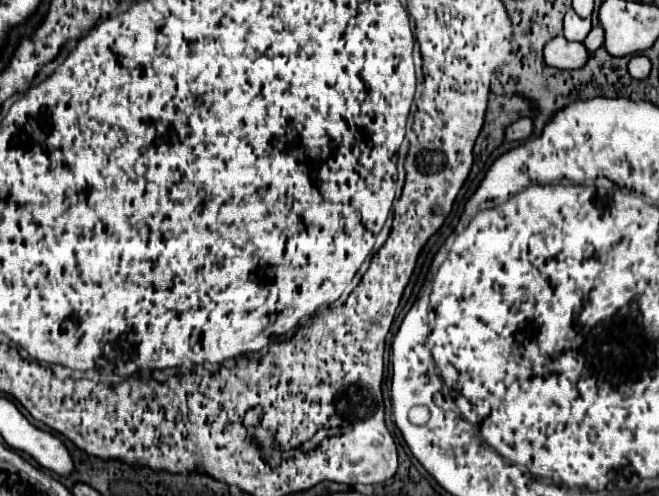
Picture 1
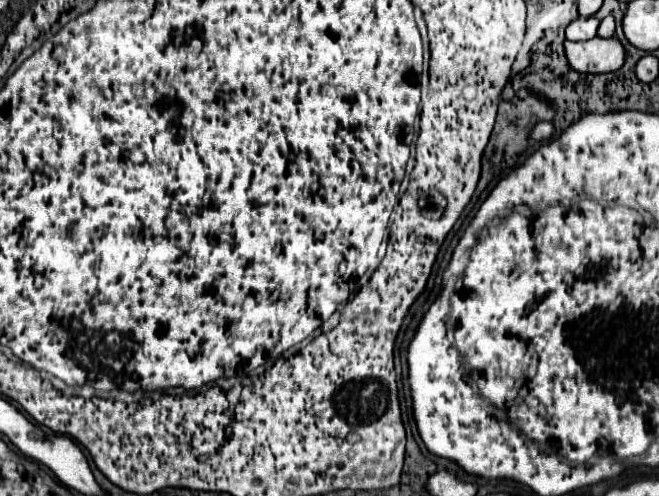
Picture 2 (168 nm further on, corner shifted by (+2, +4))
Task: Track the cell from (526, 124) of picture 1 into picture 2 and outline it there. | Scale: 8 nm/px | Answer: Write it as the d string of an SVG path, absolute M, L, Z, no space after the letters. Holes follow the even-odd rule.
M538 122L532 130L532 140L542 142L542 140L550 140L554 134L554 124L552 122Z

